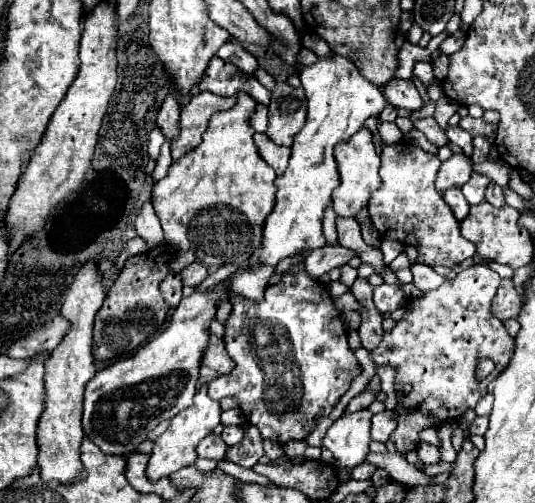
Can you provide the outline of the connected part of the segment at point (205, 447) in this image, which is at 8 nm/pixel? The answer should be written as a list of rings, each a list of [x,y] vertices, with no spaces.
[[[210,433],[206,439],[202,439],[198,443],[198,457],[220,461],[220,459],[224,459],[224,453],[226,453],[226,443],[222,441],[222,437],[218,437],[214,433]]]

